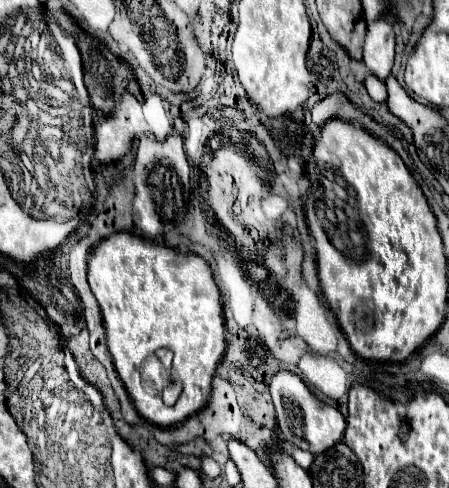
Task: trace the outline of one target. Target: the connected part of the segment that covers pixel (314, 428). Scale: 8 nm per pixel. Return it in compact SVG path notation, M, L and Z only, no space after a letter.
M278 372L278 374L274 374L274 378L270 382L270 394L272 394L274 406L276 406L278 430L296 448L308 450L312 454L320 454L320 452L332 448L332 444L342 440L344 430L346 430L344 416L336 408L320 402L306 388L306 384L300 380L300 376L296 376L292 372Z

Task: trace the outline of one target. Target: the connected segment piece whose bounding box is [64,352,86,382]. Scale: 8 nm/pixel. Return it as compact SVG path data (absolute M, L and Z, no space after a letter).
M68 352L68 360L64 360L64 366L68 368L68 380L72 380L72 382L86 382L80 376L80 370L78 370L78 366L76 366L76 362L74 362L74 358L72 358L70 352Z

